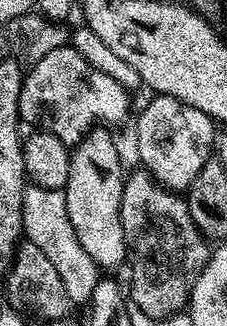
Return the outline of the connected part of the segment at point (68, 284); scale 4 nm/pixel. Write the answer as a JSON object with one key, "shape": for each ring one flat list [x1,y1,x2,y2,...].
{"shape":[[27,188,22,195,22,232,25,240,36,243,36,247,48,255,48,263,56,267,67,302,89,306,92,291,96,291,96,283,100,280,100,270,88,251,80,247,80,239,76,239,76,231,68,219,65,192,60,189]]}

